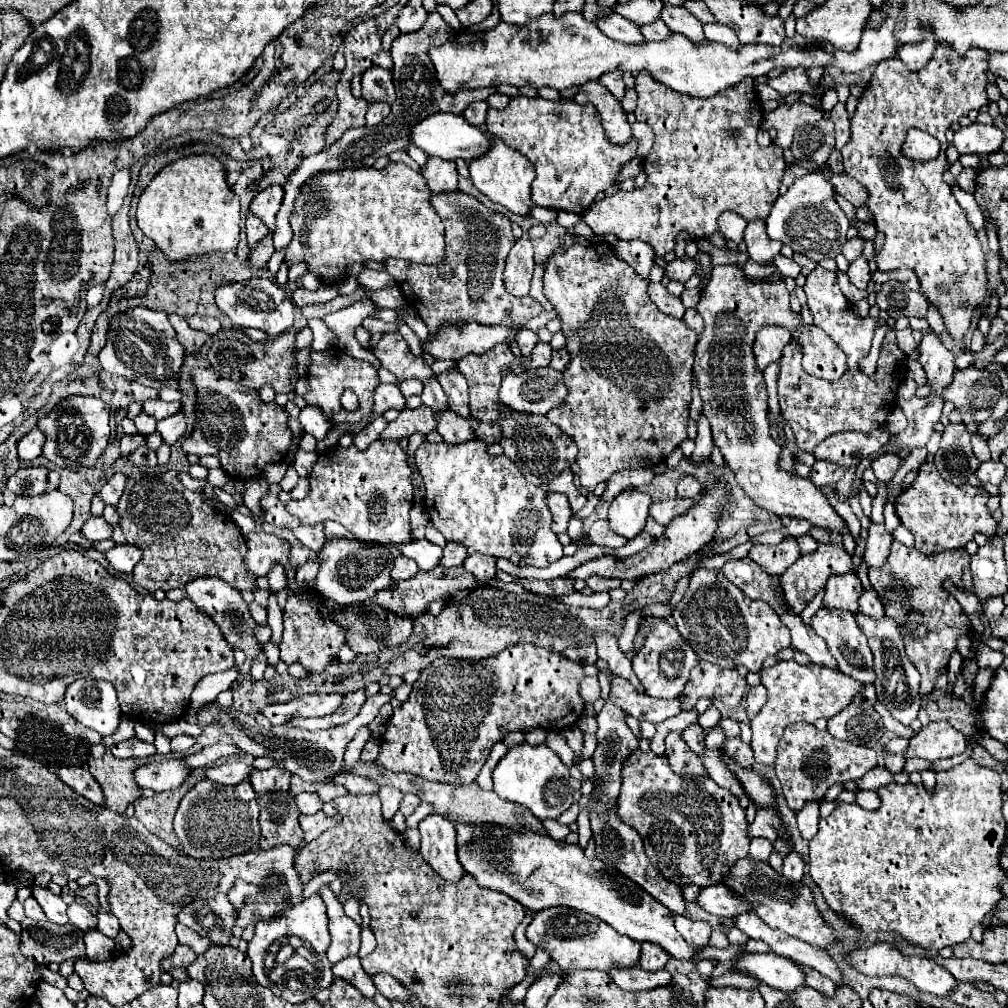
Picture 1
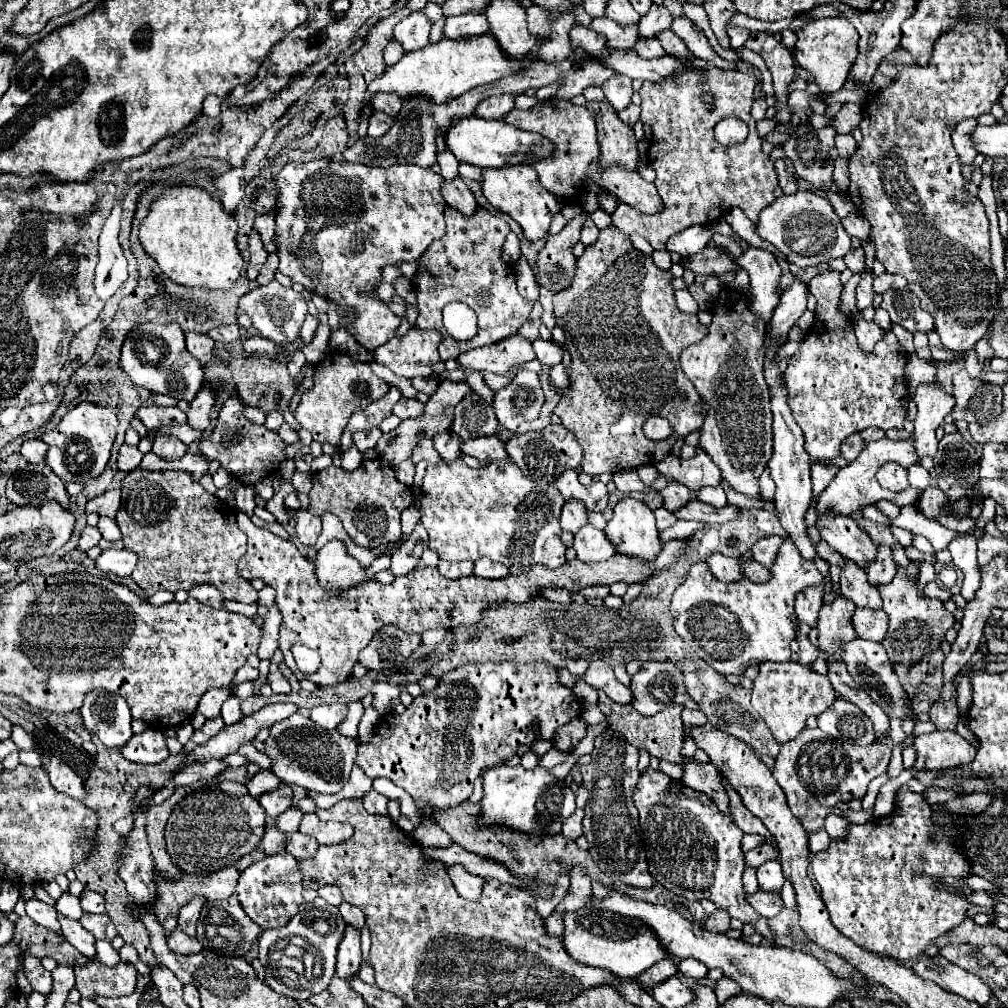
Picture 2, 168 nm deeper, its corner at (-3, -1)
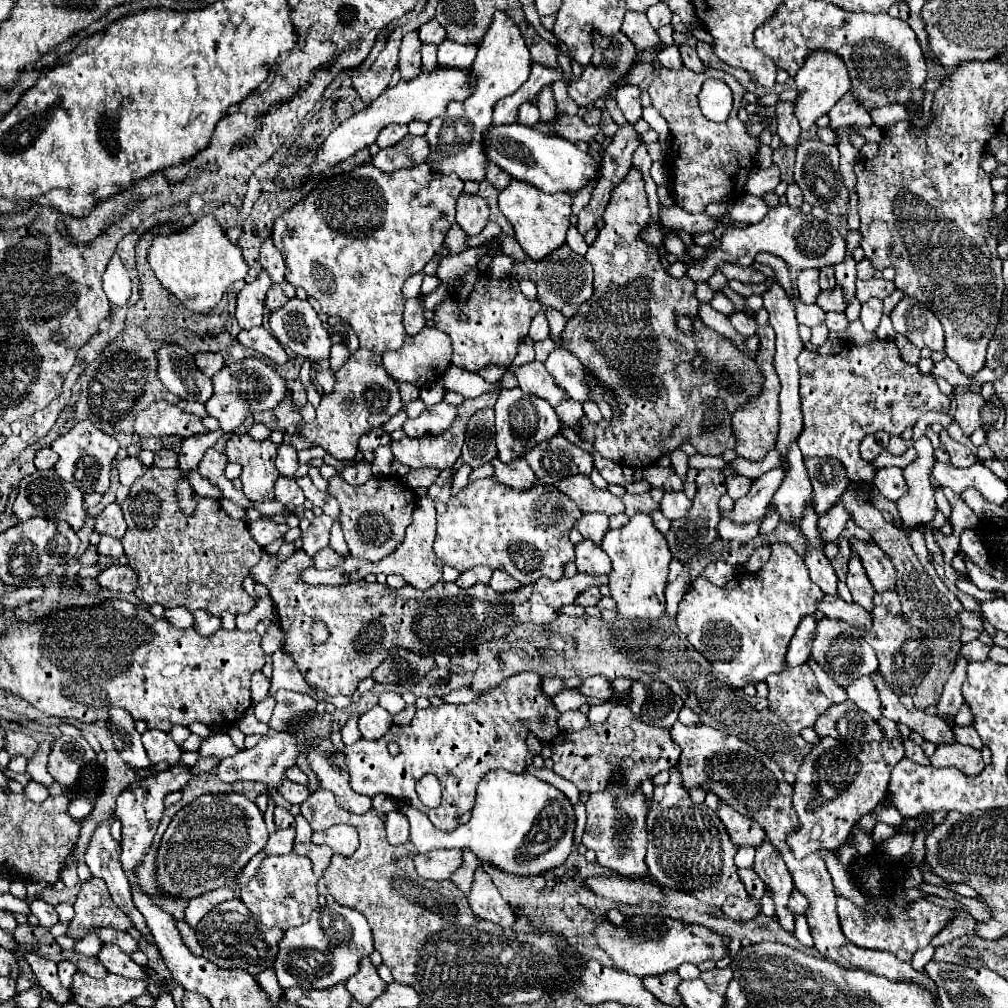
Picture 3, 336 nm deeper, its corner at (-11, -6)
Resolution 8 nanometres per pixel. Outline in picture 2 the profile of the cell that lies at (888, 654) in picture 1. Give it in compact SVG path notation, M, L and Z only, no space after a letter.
M857 608L853 614L853 626L859 638L873 640L873 642L883 642L887 636L887 626L889 626L889 616L883 610L867 610L867 608Z

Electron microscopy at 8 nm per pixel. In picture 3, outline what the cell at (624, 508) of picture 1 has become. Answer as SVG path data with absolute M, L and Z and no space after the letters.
M637 513L629 519L627 525L619 527L619 529L611 529L601 543L601 549L609 555L611 559L611 573L609 573L609 591L611 591L611 599L617 605L617 613L623 619L659 619L665 613L665 585L667 585L667 575L669 575L669 561L671 561L671 551L667 547L667 541L663 537L663 533L657 531L657 527L653 525L649 515Z

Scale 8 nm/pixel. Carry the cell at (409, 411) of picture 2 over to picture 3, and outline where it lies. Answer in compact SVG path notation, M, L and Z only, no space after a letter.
M437 403L433 407L427 407L419 417L407 419L403 425L403 431L407 437L425 437L425 435L439 435L447 429L451 429L453 421L457 417L457 409L449 403Z

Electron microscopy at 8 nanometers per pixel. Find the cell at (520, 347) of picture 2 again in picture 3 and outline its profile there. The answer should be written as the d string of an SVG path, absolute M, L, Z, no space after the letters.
M533 361L533 363L519 367L517 369L517 381L525 393L545 399L551 407L557 407L561 401L567 399L563 389L559 389L555 385L555 381L551 381L551 375L547 373L545 365L539 361Z

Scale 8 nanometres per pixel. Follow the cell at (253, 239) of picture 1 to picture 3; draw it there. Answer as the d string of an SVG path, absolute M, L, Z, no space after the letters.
M261 271L257 281L245 285L237 293L237 321L241 329L259 327L263 321L263 301L265 293L271 287L271 279L267 277L267 271Z

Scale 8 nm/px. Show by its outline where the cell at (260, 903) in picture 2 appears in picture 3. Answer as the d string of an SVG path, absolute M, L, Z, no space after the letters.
M295 851L265 857L255 877L241 889L241 901L267 927L289 929L309 921L313 909L317 907L317 877L311 869L311 859L301 857Z

